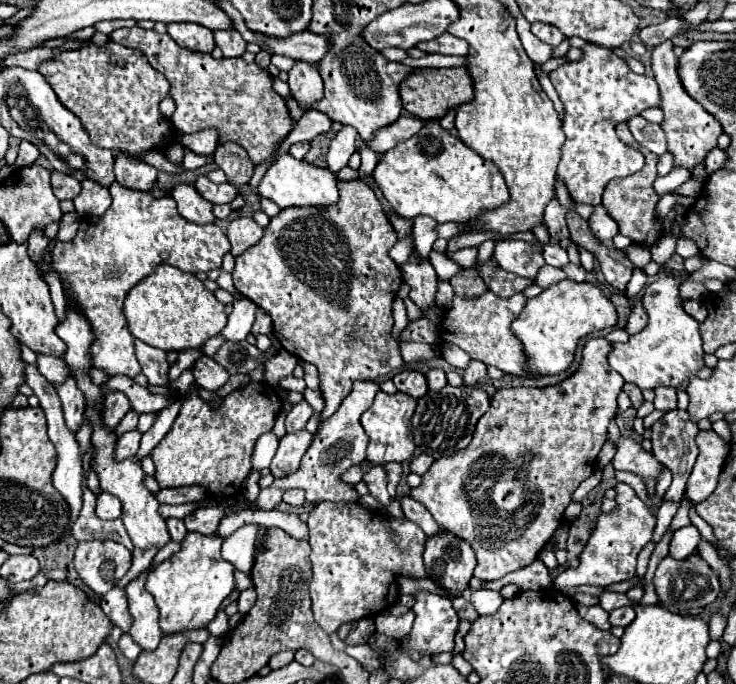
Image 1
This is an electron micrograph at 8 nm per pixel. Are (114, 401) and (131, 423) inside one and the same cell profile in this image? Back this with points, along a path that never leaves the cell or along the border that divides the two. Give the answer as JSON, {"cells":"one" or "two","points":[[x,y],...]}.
{"cells":"two","points":[[114,429],[119,425],[119,422],[123,420],[125,414],[127,414],[127,412],[129,412],[129,410],[132,409]]}

